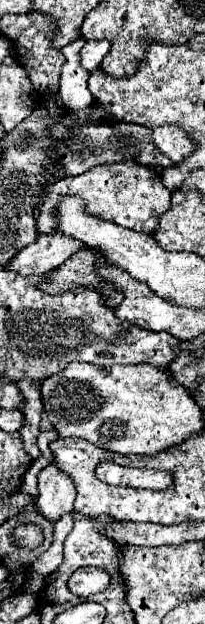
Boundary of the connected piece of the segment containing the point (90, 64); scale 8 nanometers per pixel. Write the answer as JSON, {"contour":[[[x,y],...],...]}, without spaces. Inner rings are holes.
{"contour":[[[87,41],[81,49],[81,65],[89,71],[97,71],[101,65],[101,59],[109,53],[107,41]]]}

